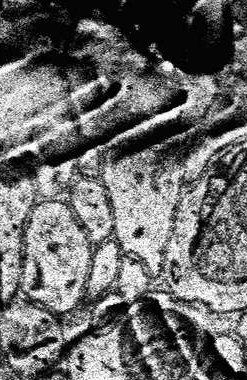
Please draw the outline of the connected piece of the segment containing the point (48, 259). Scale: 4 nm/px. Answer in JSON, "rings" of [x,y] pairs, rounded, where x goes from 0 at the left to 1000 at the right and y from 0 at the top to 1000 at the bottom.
{"rings":[[[178,521],[150,534],[97,611],[97,745],[134,803],[271,837],[356,789],[356,745],[381,645],[259,521]]]}

